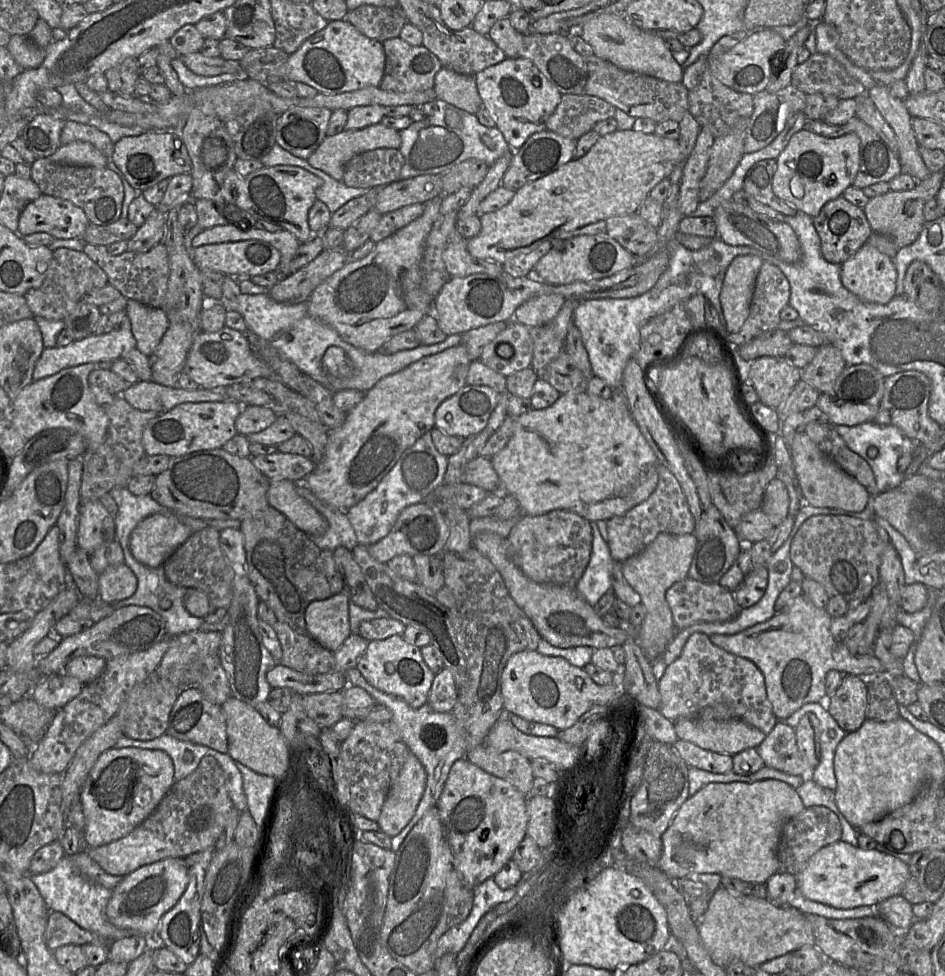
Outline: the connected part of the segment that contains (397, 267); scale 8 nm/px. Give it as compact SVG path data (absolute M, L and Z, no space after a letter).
M440 195L427 201L419 218L376 243L374 250L363 259L349 260L321 283L307 301L309 315L332 326L345 342L373 353L379 351L391 337L415 328L426 315L433 313L434 299L423 288L420 263L426 238L438 217L442 199L443 195Z

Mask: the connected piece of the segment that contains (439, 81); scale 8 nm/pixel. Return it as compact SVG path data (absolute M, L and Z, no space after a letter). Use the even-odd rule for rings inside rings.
M442 67L435 75L434 90L437 98L470 114L476 114L482 106L475 77L459 74Z

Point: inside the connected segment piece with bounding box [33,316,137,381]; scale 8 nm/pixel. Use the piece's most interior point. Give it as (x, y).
(111, 346)

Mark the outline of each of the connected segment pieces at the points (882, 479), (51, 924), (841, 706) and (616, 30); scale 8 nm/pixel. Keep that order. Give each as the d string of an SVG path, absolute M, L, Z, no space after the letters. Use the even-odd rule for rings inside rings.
M865 422L856 426L834 425L838 434L842 437L847 447L861 456L871 467L878 494L897 488L904 481L903 475L897 470L897 463L904 454L913 454L918 444L902 434L902 432L892 425L879 425L875 422ZM870 447L878 449L877 457L870 458L868 450Z
M50 911L47 917L45 942L49 950L54 952L58 947L68 944L79 946L106 944L110 946L111 941L107 941L96 933L81 928L61 912Z
M843 675L836 691L825 700L828 712L847 733L858 730L866 720L867 685L859 676Z
M601 14L577 29L585 42L591 45L593 53L618 68L655 77L668 82L682 81L683 69L666 47L663 38L652 31L642 30L624 18L623 14Z

